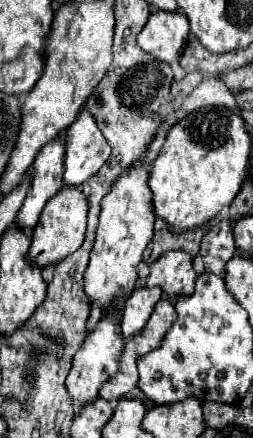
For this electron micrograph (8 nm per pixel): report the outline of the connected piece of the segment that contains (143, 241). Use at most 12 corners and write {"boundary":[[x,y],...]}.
{"boundary":[[150,163],[100,203],[84,291],[104,309],[136,287],[154,235]]}

